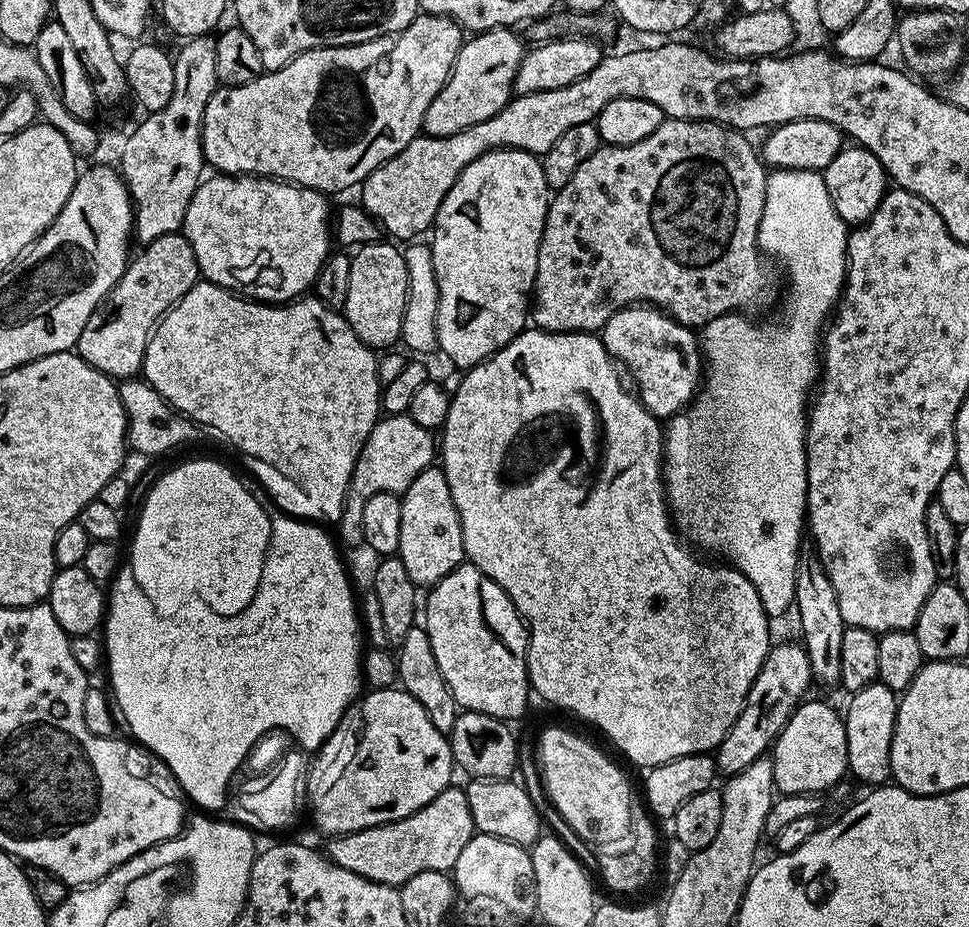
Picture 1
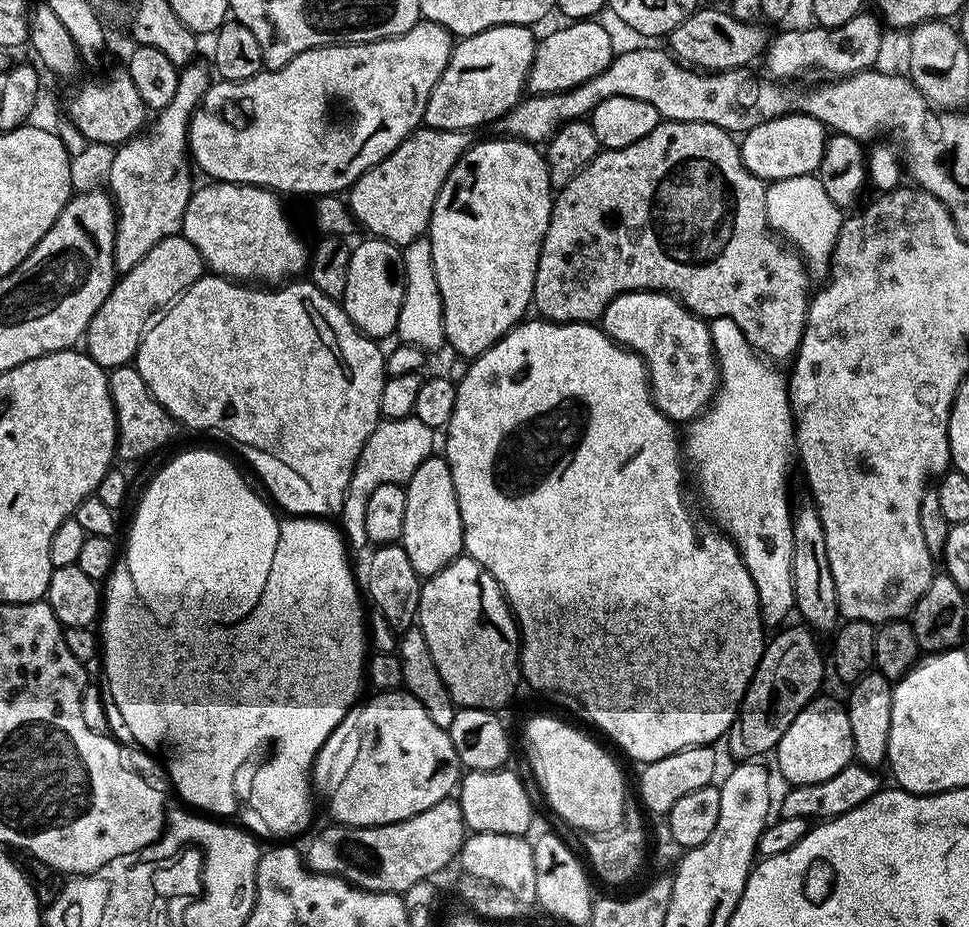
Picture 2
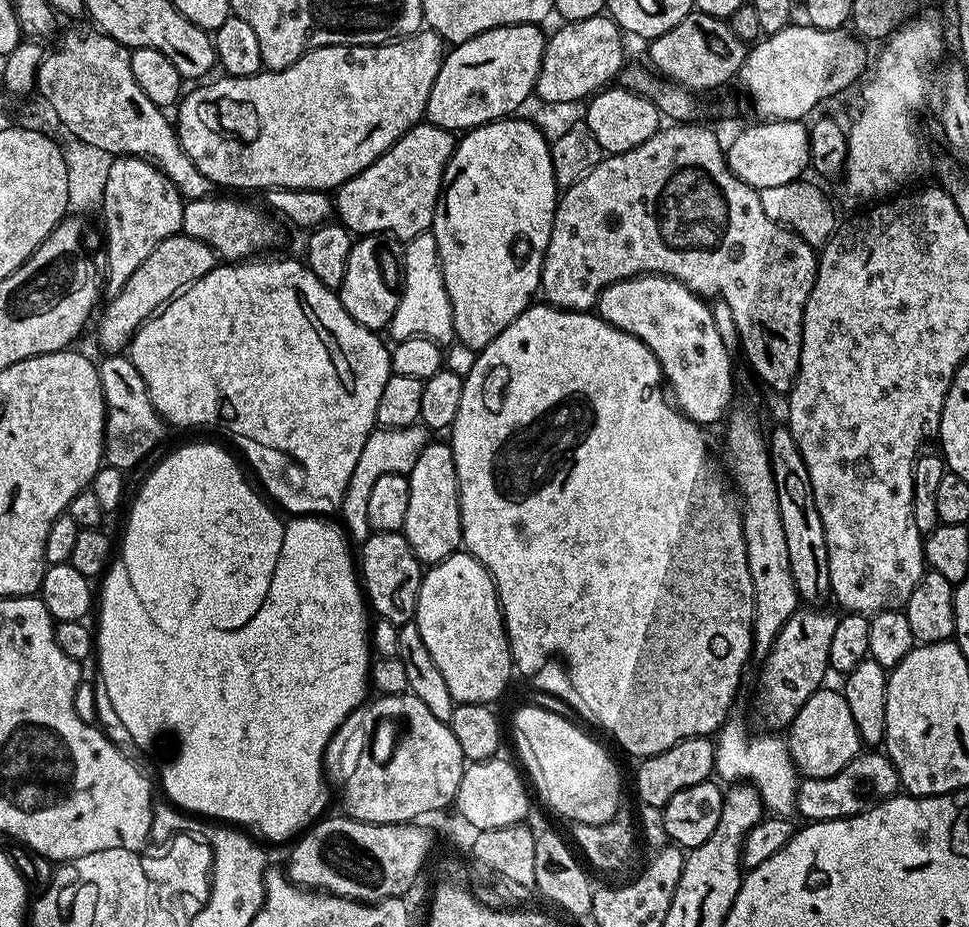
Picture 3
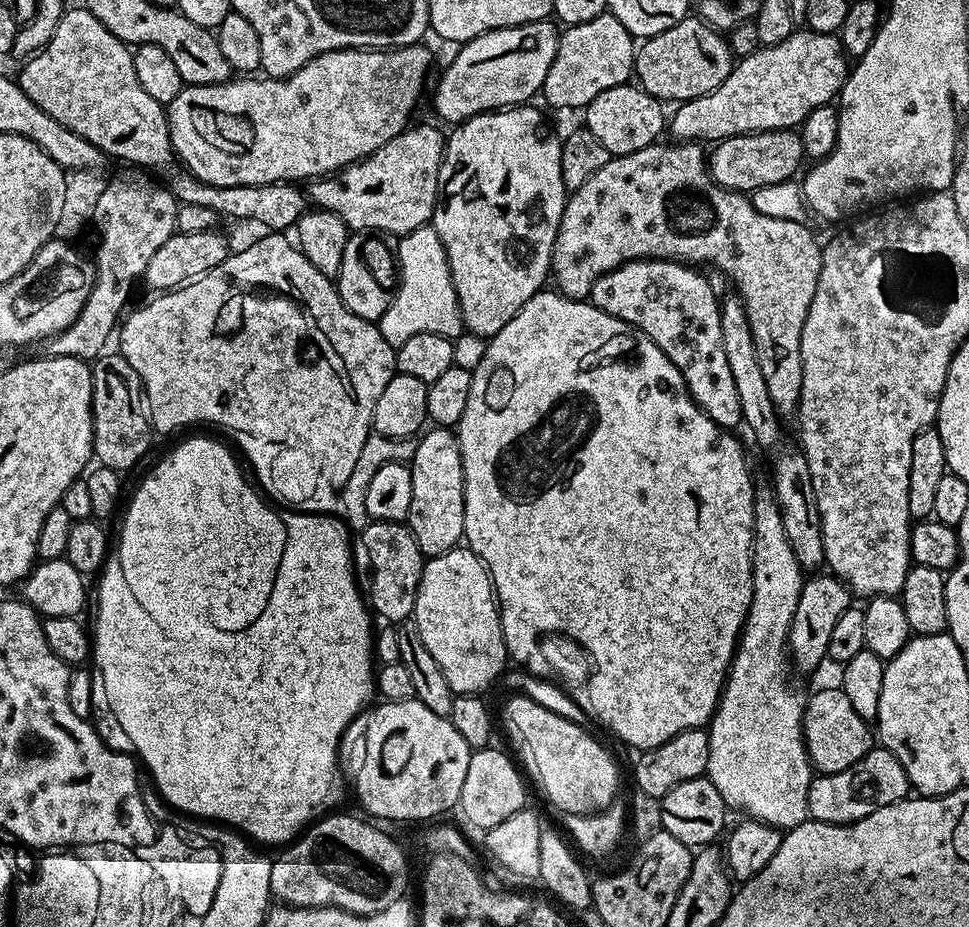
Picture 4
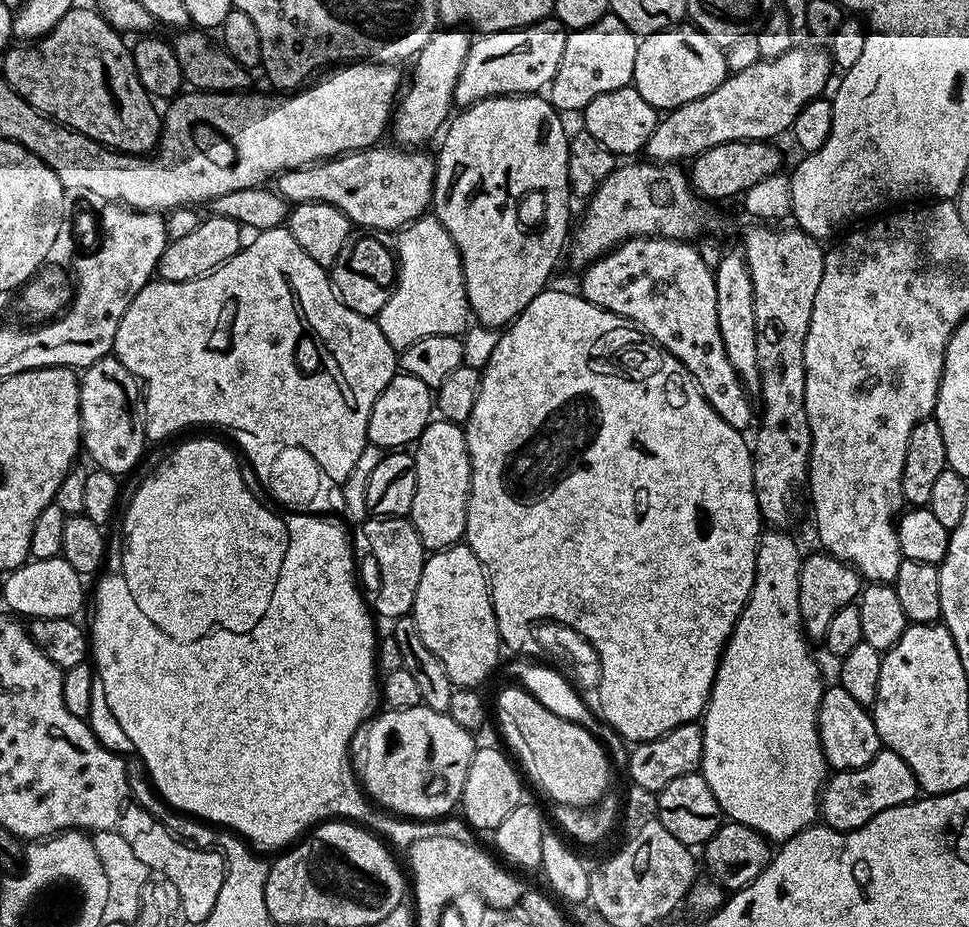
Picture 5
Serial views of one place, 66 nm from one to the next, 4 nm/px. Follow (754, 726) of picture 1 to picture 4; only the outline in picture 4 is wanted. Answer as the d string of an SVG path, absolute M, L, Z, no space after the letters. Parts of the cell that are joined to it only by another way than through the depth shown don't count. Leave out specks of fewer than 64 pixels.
M812 574L805 579L788 631L788 655L795 671L797 668L800 672L812 672L820 663L825 663L830 646L830 633L833 632L838 618L842 618L845 610L853 607L853 604L853 593L849 592L847 584L837 576Z

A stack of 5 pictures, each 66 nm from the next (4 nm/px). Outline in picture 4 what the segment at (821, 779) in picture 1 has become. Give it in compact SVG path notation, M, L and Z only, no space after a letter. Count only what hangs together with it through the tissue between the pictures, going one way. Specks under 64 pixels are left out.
M840 687L820 688L807 697L804 706L804 745L817 773L834 774L854 766L873 748L874 732L869 721L854 714L854 705Z

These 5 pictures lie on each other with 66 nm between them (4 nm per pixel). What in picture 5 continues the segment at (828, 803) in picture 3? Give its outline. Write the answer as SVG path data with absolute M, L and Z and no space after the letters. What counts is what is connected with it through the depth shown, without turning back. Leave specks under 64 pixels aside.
M881 747L875 758L866 762L866 766L836 770L829 775L820 790L818 816L835 832L858 830L866 826L866 822L870 822L874 814L882 814L882 810L908 804L911 800L917 799L919 792L920 787L914 778L914 770L910 770L910 766L906 766L906 762L898 758L898 754Z

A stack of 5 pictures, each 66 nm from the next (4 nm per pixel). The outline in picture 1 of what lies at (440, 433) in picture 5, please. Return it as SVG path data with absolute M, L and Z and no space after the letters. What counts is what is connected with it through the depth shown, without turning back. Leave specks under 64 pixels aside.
M431 466L422 470L403 492L400 505L402 538L398 555L402 566L406 566L406 574L410 574L416 585L436 584L458 565L465 563L462 526L443 467Z

